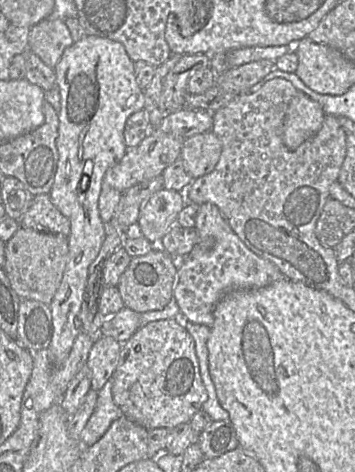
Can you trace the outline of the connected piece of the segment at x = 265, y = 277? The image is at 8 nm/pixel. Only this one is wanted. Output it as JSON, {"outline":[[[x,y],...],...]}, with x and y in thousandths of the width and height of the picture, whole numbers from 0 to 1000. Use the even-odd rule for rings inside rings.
{"outline":[[[572,430],[552,439],[549,485],[558,515],[515,549],[496,549],[501,568],[487,631],[504,648],[510,674],[594,695],[603,655],[639,621],[749,608],[800,589],[780,564],[721,540],[682,513],[608,434]]]}

